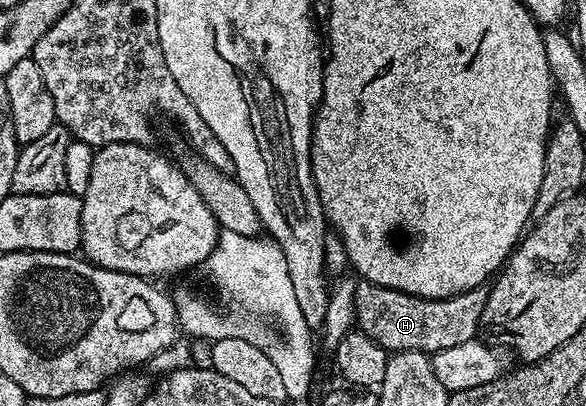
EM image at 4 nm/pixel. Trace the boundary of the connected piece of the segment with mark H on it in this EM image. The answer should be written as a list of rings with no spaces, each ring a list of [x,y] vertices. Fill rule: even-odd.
[[[360,280],[357,281],[357,290],[354,292],[355,325],[384,350],[412,350],[414,353],[431,356],[442,348],[454,348],[477,337],[489,291],[487,285],[482,285],[449,298],[419,298],[413,294],[398,292],[394,288]]]

